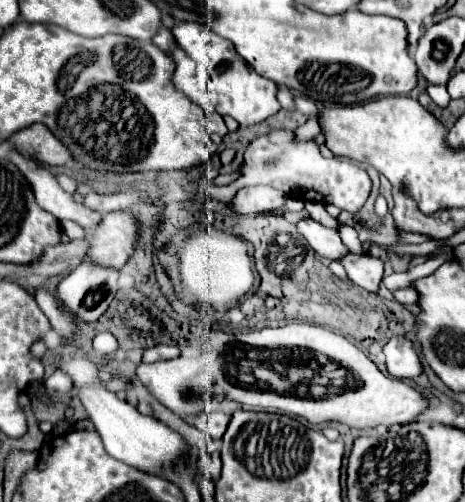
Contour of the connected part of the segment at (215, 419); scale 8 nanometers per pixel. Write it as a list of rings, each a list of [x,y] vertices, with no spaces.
[[[210,412],[208,418],[206,418],[206,424],[202,426],[202,432],[208,434],[208,436],[212,436],[214,440],[220,440],[222,434],[226,432],[228,422],[230,422],[230,418],[226,414],[222,414],[222,412]]]

